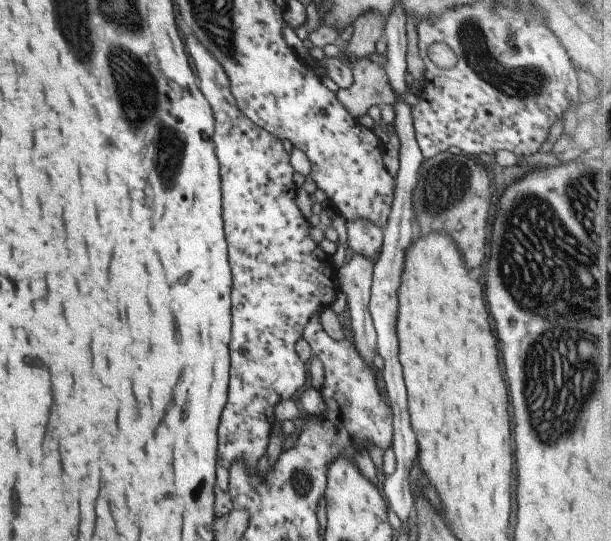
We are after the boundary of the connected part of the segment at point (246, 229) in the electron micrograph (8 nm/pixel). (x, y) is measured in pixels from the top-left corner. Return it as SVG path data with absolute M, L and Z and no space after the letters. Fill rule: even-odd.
M187 35L185 37L185 49L189 59L193 61L195 67L196 82L198 83L199 91L205 96L207 103L210 105L212 116L214 117L214 130L212 133L212 142L214 152L218 161L218 172L220 175L220 204L221 204L221 219L224 231L224 238L227 241L228 264L231 271L230 279L230 340L228 343L228 352L230 357L230 370L228 379L228 396L227 403L223 407L221 419L219 419L219 427L217 427L217 479L215 479L214 491L214 517L221 518L227 512L232 510L232 503L228 492L228 469L233 462L241 462L243 465L255 467L257 459L265 453L267 447L268 436L270 429L274 423L274 407L283 400L289 400L293 394L300 393L308 386L307 364L304 364L294 350L298 339L302 337L303 328L306 323L318 315L325 308L329 308L331 303L335 301L335 295L339 293L338 286L338 268L333 263L333 258L329 254L325 254L317 242L311 239L309 230L312 222L303 218L297 205L295 204L295 183L293 182L293 168L289 164L289 154L283 150L280 139L274 135L268 134L262 127L256 126L239 108L236 106L235 98L230 92L230 81L224 69L211 57L211 53L195 39L195 35Z

